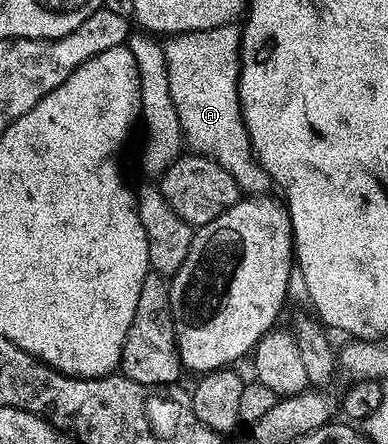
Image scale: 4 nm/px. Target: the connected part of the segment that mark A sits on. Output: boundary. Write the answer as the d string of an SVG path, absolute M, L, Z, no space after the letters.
M236 26L216 27L206 31L189 31L186 35L166 38L163 43L166 61L167 81L170 85L171 101L179 113L185 142L196 154L214 159L219 166L227 169L242 192L249 197L261 197L271 187L266 171L257 162L253 146L247 133L245 118L239 101L239 77L241 76L241 33Z

